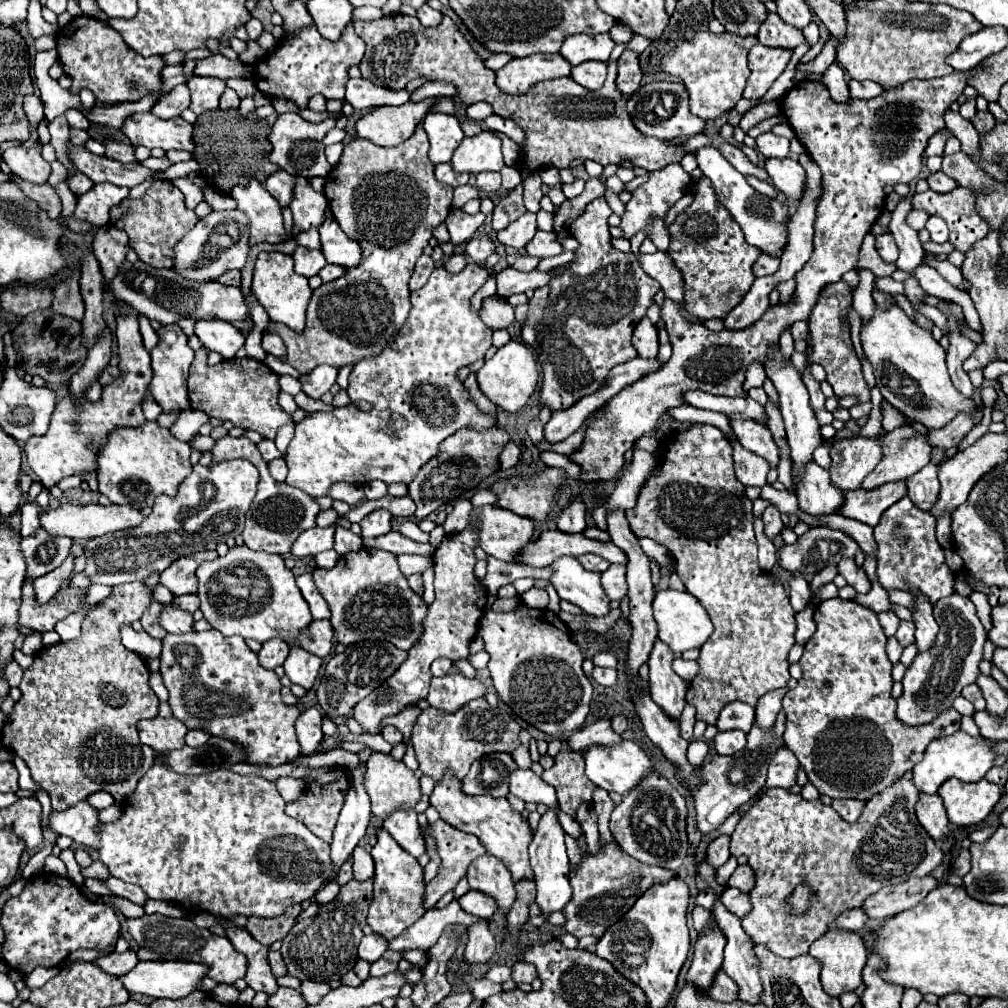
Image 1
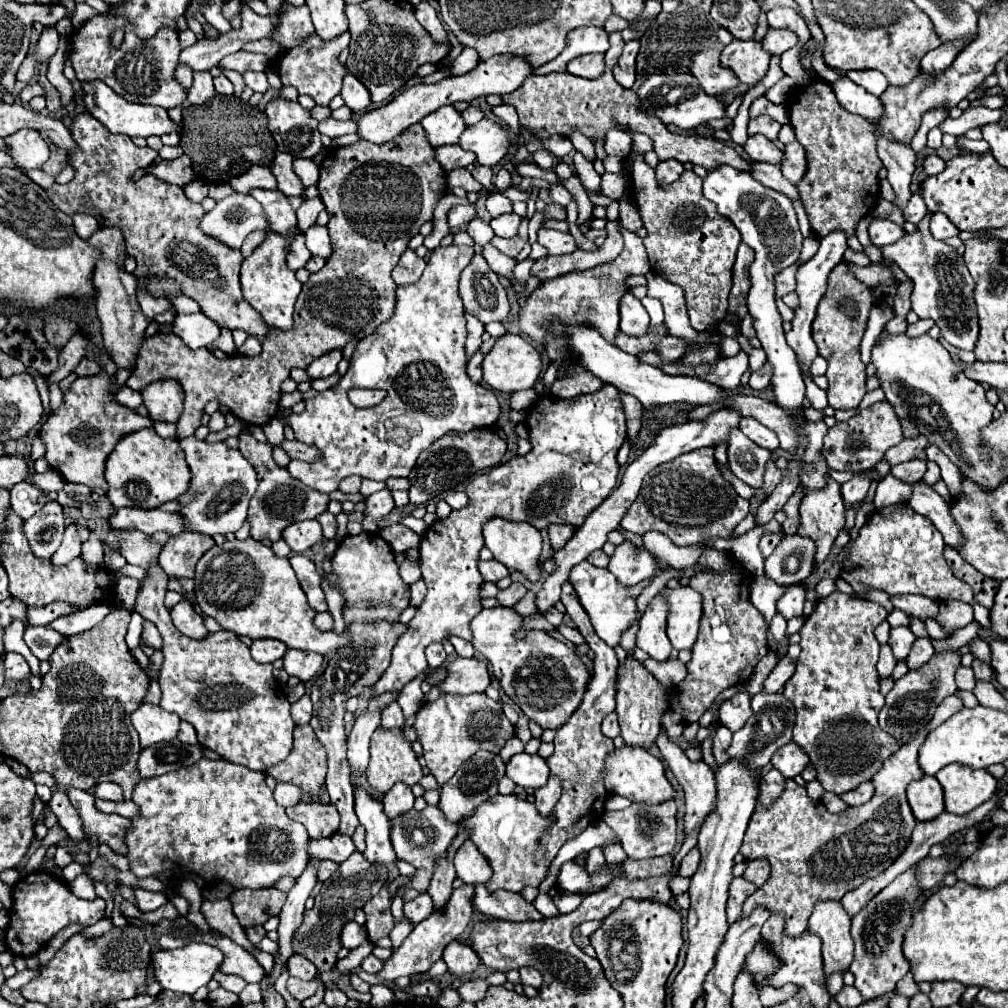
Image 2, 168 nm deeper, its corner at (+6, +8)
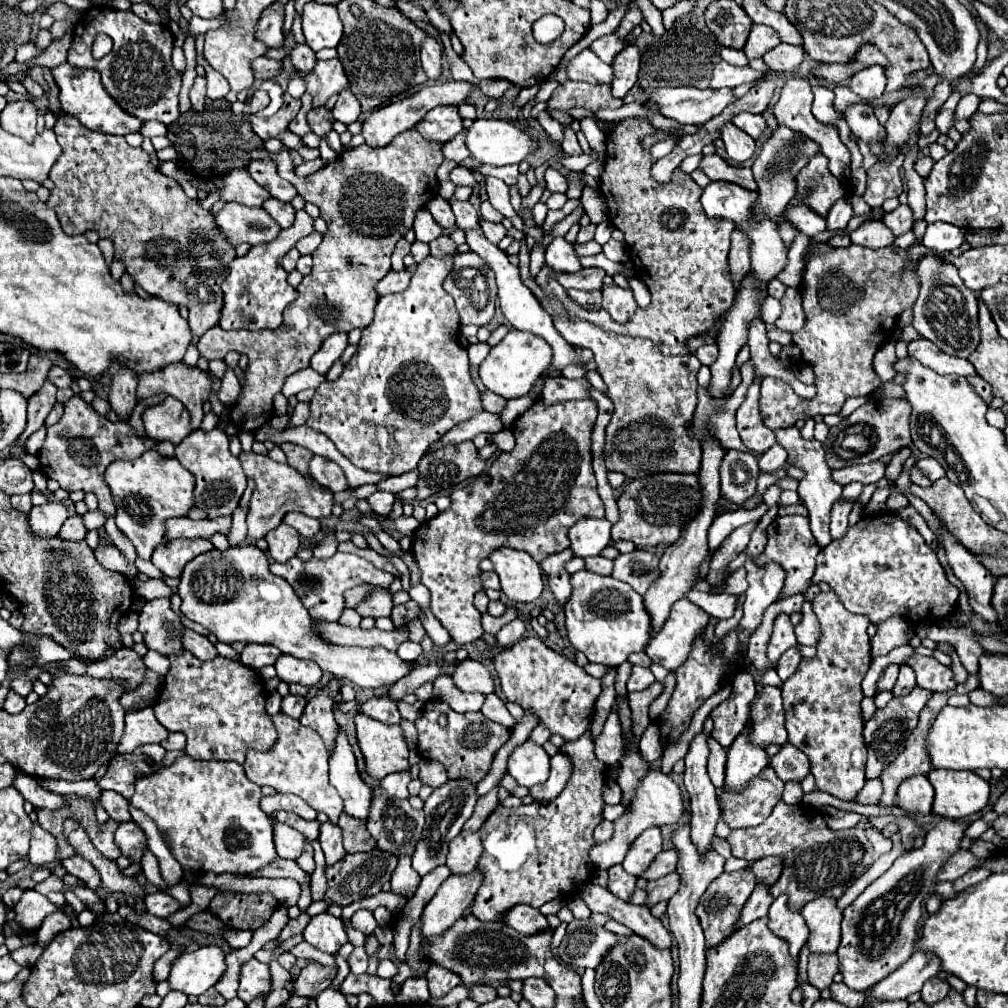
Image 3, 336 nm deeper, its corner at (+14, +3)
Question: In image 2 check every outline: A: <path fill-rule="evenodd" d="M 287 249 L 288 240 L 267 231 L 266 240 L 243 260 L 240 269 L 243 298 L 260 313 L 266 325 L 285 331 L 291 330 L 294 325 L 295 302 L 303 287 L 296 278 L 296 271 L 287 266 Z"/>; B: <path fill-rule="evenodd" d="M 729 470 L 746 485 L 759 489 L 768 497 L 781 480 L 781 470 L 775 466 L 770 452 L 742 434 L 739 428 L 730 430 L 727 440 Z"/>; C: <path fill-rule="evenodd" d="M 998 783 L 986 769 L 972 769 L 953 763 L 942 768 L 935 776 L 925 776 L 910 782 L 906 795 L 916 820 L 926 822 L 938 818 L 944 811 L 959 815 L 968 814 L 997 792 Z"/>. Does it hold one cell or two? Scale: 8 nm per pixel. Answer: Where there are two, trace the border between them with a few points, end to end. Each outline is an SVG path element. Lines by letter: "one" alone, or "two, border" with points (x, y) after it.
A: one
B: two, border (771, 459), (764, 466), (762, 483), (759, 488)
C: two, border (935, 776), (942, 789), (945, 810)

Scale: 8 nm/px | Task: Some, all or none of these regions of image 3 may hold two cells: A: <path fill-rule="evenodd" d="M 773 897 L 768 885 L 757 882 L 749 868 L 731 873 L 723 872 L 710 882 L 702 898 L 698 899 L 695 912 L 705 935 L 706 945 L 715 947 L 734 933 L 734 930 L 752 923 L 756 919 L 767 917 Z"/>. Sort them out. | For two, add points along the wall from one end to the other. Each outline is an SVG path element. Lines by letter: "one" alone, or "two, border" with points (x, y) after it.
A: two, border (756, 881), (734, 924), (735, 929)

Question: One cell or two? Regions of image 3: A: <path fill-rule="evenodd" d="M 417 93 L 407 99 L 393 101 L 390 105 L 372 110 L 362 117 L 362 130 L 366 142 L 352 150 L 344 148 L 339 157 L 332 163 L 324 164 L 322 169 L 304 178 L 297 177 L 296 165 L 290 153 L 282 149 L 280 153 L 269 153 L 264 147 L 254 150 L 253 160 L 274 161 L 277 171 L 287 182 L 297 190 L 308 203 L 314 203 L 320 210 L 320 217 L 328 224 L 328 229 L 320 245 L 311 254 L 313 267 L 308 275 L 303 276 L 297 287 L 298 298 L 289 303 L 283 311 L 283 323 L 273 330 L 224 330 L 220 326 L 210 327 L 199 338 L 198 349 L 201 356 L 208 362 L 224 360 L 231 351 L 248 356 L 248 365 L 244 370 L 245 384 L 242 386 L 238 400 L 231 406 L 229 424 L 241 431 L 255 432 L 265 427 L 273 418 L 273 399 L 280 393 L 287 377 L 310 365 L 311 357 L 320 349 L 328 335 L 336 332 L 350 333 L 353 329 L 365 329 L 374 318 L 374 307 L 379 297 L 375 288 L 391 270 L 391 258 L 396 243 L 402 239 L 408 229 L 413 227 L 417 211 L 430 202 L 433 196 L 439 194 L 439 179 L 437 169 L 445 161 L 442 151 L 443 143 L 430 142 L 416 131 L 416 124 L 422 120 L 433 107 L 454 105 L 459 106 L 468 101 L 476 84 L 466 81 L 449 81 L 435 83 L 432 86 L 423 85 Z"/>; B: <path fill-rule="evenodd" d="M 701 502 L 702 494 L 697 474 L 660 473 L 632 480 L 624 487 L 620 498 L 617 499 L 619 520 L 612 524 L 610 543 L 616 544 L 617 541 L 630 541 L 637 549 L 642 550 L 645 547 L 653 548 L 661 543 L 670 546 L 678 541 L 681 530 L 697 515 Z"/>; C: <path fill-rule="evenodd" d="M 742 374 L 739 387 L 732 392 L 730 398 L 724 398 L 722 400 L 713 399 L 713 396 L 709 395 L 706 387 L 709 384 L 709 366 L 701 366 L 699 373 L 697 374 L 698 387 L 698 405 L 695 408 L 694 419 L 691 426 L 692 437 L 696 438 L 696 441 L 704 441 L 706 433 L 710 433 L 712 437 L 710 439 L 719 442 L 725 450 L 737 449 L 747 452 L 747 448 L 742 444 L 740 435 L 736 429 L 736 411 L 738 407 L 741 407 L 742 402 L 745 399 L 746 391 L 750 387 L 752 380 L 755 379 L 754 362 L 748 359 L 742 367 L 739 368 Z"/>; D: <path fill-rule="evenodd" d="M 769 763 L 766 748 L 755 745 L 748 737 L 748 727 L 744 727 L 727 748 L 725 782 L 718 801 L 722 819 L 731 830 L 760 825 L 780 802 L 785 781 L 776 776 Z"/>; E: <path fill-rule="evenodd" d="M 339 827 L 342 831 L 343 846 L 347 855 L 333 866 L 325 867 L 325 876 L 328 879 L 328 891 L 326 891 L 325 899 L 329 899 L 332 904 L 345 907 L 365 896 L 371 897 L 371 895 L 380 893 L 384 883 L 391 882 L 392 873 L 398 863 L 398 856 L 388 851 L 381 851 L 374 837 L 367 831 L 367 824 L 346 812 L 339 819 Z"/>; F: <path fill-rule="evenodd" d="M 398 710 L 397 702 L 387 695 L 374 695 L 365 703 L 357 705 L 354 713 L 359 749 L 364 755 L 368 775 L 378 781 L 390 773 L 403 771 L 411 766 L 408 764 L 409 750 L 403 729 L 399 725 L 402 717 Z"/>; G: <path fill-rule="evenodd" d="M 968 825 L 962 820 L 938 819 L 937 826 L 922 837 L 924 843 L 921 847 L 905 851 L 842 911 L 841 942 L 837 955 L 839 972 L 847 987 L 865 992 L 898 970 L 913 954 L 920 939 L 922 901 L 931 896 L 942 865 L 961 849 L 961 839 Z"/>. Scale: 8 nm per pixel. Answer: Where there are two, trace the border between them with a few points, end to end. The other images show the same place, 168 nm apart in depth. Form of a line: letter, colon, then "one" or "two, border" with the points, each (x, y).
A: two, border (414, 128), (402, 131), (384, 146), (372, 147), (365, 143)
B: one
C: one
D: two, border (768, 764), (739, 791), (723, 787)
E: two, border (376, 846), (370, 850), (347, 854)
F: two, border (356, 711), (361, 711), (387, 724), (398, 724)
G: one

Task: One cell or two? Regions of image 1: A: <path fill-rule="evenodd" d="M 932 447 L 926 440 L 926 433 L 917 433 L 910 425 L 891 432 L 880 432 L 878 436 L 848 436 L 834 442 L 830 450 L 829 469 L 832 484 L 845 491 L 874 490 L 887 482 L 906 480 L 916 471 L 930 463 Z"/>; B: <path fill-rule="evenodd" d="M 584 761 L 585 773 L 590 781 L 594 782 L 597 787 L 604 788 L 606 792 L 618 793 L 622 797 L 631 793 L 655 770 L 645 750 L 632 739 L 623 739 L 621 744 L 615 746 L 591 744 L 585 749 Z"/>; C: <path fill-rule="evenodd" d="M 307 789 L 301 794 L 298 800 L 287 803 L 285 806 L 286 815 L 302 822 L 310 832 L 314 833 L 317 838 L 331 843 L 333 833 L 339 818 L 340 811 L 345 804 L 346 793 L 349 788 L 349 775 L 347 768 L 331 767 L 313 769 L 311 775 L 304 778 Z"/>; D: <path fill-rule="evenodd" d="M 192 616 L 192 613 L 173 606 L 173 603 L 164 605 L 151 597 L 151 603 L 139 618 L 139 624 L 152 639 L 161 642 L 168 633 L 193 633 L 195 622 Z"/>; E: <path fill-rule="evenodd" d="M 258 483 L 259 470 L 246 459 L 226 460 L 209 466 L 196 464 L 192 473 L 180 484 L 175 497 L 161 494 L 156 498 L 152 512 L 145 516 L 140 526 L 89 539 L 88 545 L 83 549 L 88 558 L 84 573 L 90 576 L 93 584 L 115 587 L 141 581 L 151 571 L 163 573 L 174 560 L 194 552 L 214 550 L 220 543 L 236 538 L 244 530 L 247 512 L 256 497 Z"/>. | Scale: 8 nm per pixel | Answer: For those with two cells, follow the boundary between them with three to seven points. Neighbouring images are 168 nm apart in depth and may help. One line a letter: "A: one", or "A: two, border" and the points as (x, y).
A: two, border (886, 432), (880, 439), (883, 455), (859, 484), (860, 488)
B: one
C: one
D: two, border (165, 605), (158, 620), (169, 632)
E: one

